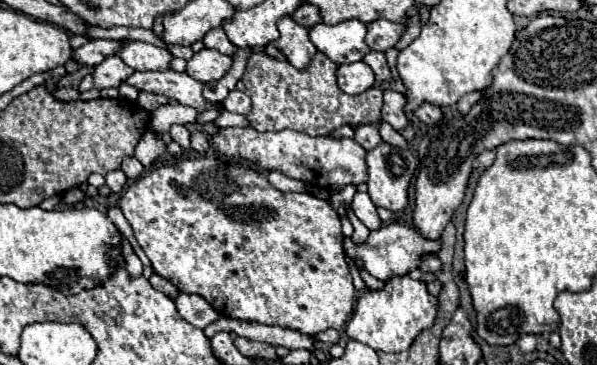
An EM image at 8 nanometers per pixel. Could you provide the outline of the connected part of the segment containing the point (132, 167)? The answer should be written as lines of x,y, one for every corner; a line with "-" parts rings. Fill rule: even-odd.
134,156
124,158
124,162
122,162
122,172
126,174
126,178
128,178
130,182
136,180
136,178
142,174
142,170
144,170
144,166
142,166

